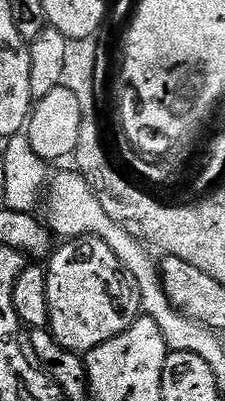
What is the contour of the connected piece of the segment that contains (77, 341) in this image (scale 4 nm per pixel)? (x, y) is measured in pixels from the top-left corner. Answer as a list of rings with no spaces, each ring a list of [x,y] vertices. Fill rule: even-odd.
[[[93,235],[65,239],[46,259],[46,301],[49,305],[47,330],[66,349],[77,353],[93,351],[98,345],[118,337],[142,315],[140,290],[134,273],[127,271],[110,250],[110,245]]]

